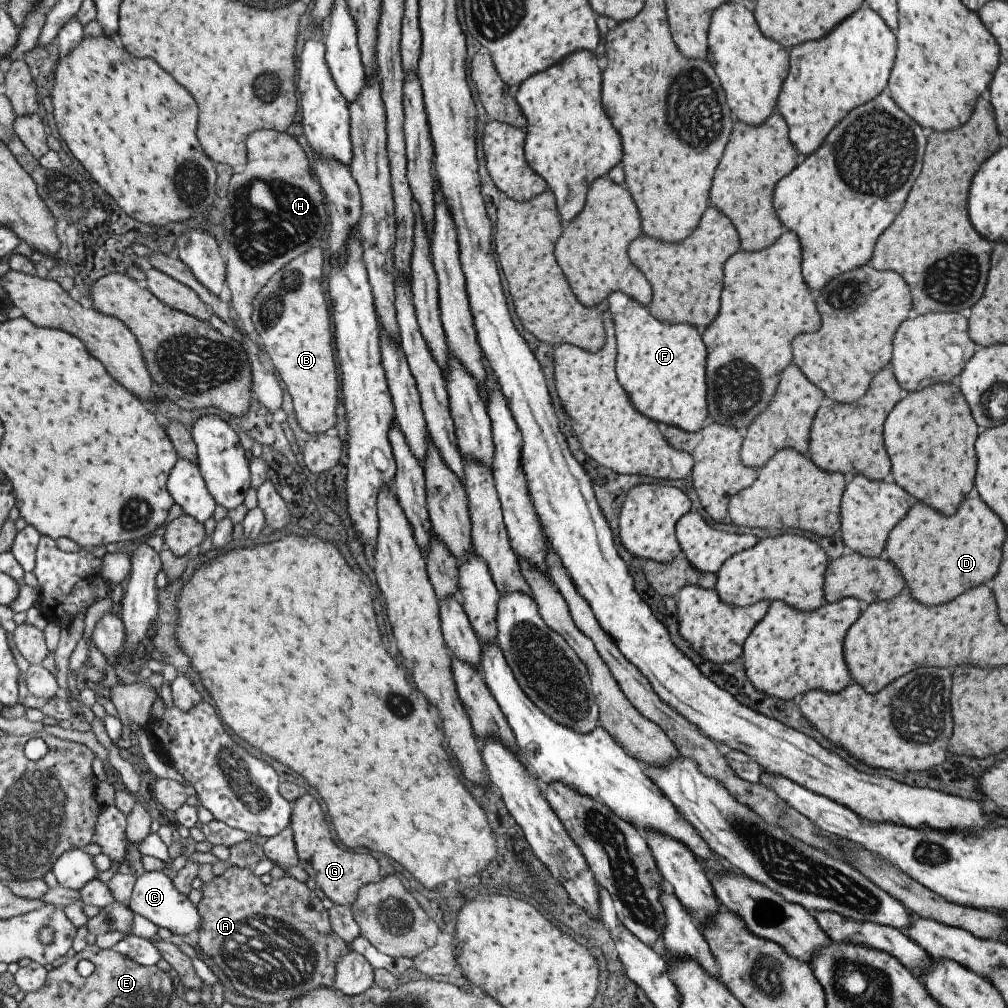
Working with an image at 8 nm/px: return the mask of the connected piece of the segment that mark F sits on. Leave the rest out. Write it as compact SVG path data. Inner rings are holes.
M615 291L607 297L608 315L614 324L616 342L616 357L614 371L619 386L625 391L633 408L656 422L661 427L671 425L685 432L693 434L703 426L703 419L707 418L707 403L705 396L705 346L695 328L685 324L669 324L659 322L651 316L648 308L631 302L623 293Z

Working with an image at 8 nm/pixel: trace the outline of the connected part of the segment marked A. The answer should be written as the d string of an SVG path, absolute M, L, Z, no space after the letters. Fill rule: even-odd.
M230 866L200 886L201 899L196 905L200 916L198 947L228 978L235 992L259 1002L281 1002L294 999L317 987L333 988L335 963L349 952L349 946L331 930L327 910L305 883L284 876L262 884L252 868L239 870Z

